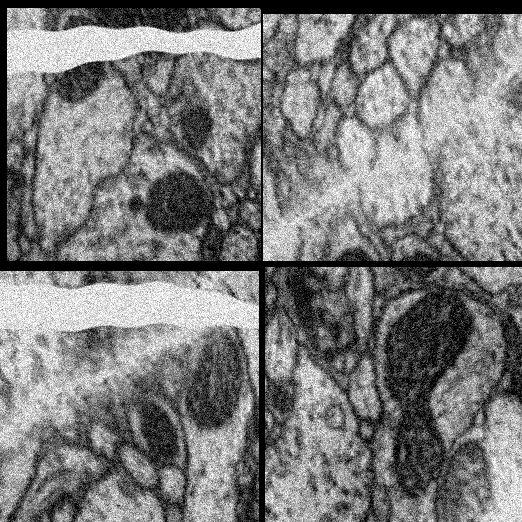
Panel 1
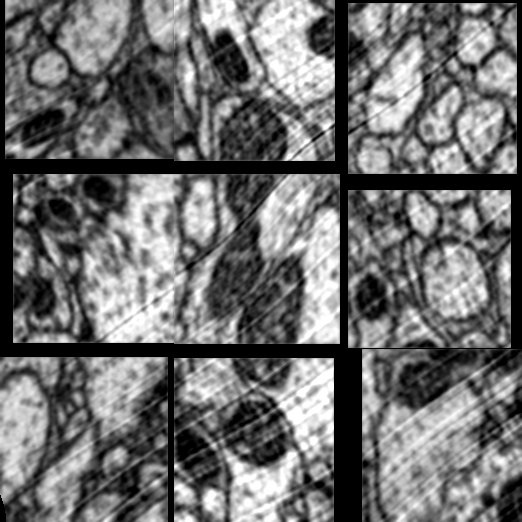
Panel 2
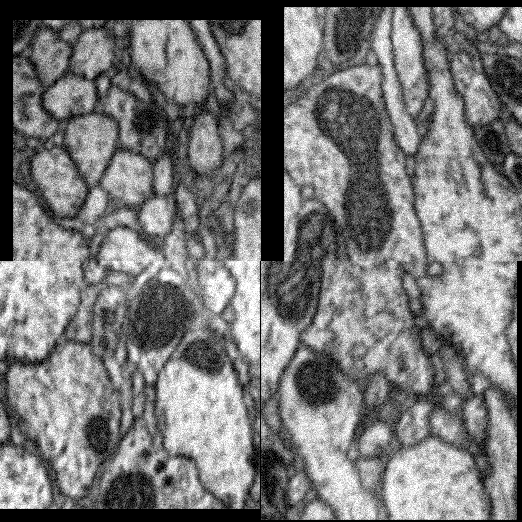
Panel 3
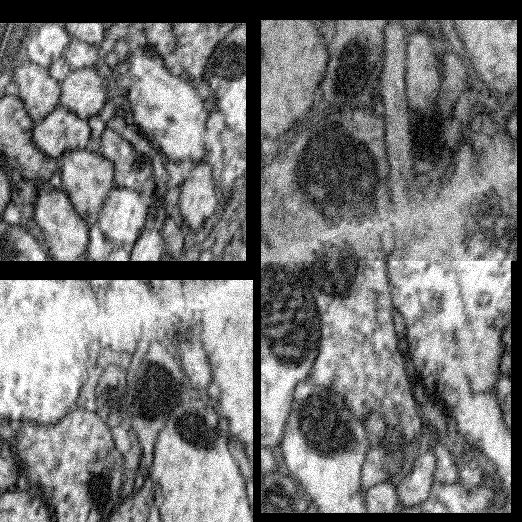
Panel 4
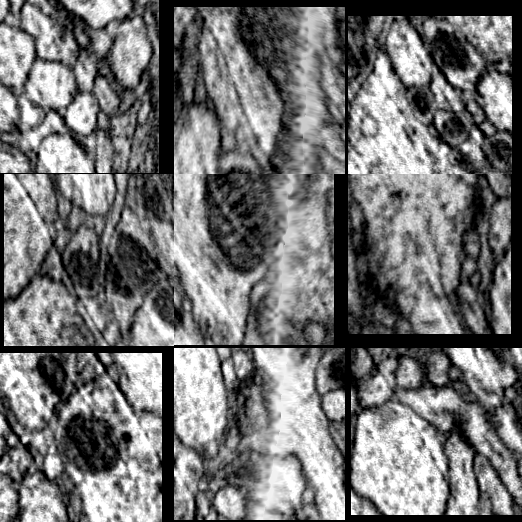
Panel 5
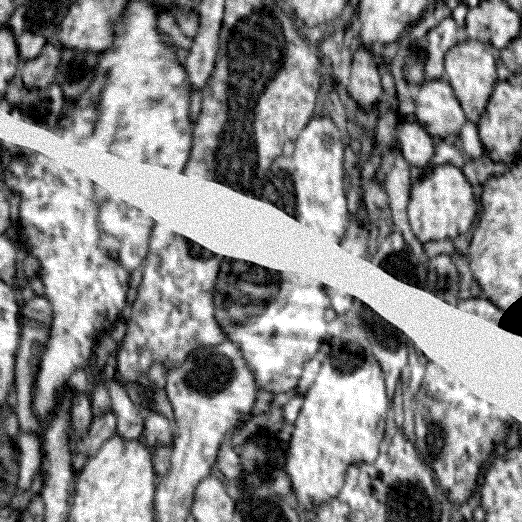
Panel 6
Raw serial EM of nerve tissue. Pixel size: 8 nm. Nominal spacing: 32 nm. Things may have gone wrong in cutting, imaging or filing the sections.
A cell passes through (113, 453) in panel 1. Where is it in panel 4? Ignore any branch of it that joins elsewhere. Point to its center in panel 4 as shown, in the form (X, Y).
(445, 473)

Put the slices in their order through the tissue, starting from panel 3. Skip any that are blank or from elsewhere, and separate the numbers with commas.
3, 6, 4, 5, 1, 2

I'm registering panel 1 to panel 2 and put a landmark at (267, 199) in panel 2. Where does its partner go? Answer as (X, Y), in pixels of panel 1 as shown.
(435, 389)

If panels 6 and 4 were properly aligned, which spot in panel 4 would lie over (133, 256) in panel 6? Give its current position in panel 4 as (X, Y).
(406, 307)

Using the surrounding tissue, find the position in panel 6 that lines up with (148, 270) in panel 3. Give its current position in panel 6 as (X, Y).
(412, 237)

